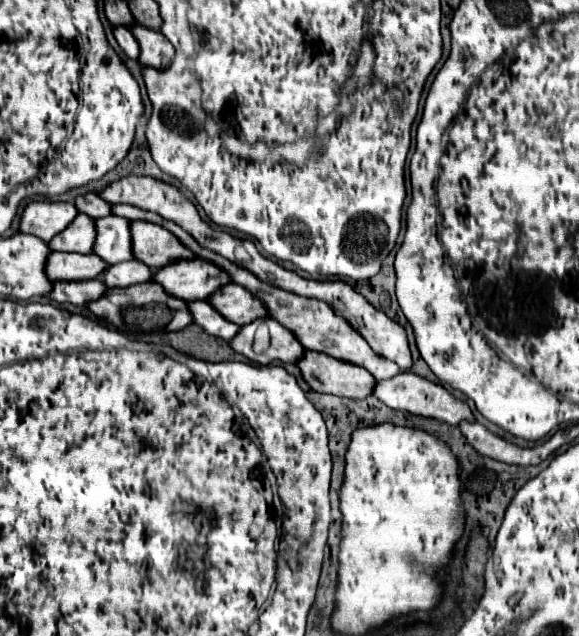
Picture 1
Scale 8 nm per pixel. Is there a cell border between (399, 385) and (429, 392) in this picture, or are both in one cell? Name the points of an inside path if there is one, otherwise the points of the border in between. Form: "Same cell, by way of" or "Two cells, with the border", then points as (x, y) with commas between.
Same cell, by way of (401, 379)

